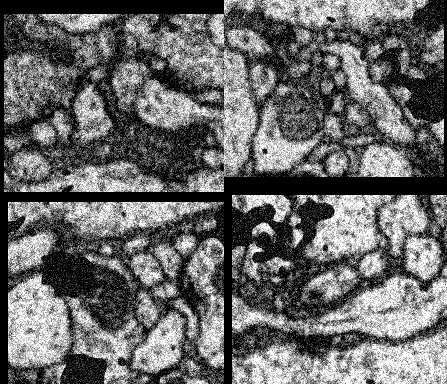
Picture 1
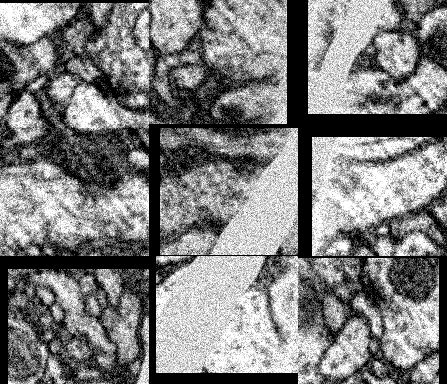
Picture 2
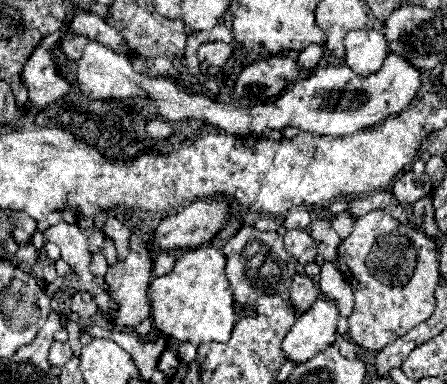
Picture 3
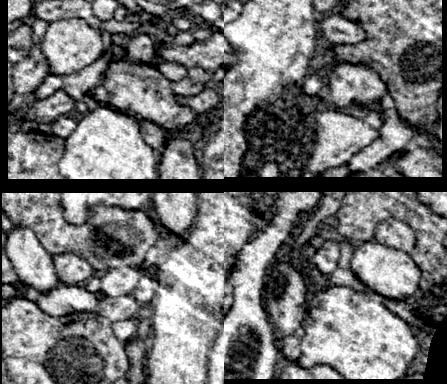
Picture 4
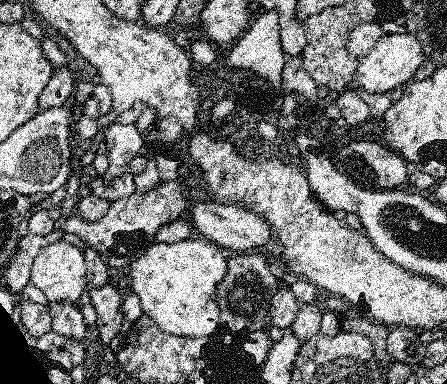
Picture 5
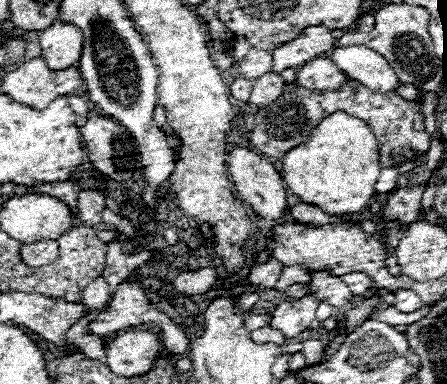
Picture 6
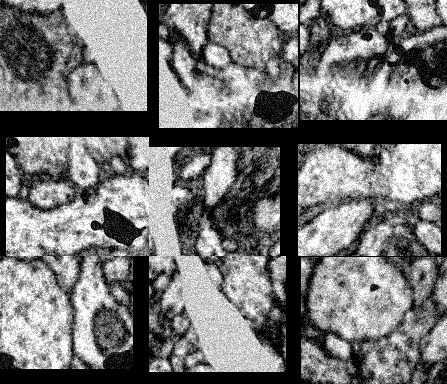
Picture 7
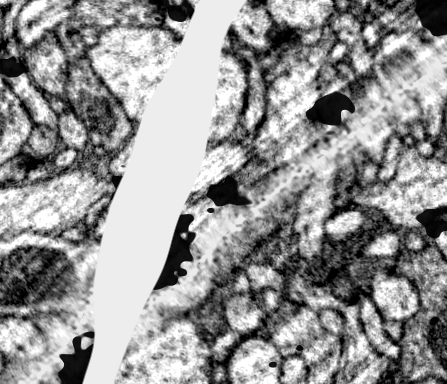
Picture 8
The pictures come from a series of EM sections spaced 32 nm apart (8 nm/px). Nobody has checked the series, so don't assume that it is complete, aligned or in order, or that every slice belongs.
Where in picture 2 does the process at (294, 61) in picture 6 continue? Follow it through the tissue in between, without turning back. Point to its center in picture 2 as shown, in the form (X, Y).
(362, 303)

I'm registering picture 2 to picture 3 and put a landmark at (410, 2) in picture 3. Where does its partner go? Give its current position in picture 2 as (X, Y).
(442, 3)

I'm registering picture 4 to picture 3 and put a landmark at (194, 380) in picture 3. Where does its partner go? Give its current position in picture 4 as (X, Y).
(33, 124)

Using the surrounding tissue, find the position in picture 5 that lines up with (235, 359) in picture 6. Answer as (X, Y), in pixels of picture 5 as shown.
(144, 73)

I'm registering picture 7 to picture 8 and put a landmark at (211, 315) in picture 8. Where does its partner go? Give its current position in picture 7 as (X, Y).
(319, 34)

